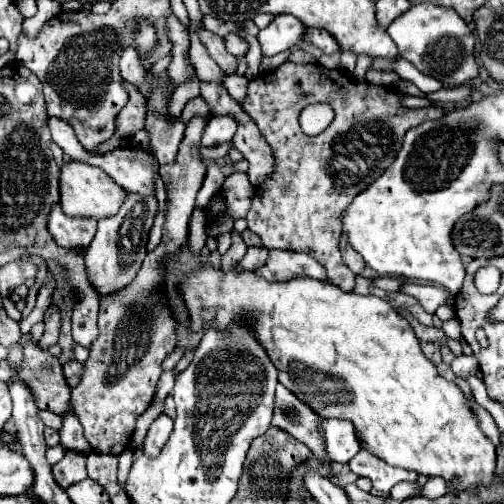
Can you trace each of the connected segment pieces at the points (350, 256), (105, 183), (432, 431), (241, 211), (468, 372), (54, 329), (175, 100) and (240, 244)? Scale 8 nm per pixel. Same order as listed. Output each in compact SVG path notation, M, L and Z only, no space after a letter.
M341 235L341 253L343 253L345 265L347 265L355 275L359 275L359 273L363 271L363 267L365 267L365 261L363 261L363 257L351 247L347 235Z
M71 161L61 167L61 209L69 217L83 217L83 219L105 219L117 215L119 207L123 205L127 193L119 187L107 173L99 171L99 167L91 167L87 163Z
M199 263L199 269L193 271L189 275L189 279L181 285L181 295L185 297L185 305L191 313L191 329L193 331L199 331L199 327L203 325L205 329L225 329L231 321L235 319L245 319L251 323L253 331L255 331L255 337L263 343L263 347L267 349L267 355L271 357L273 365L277 367L279 375L281 375L281 383L295 393L295 397L303 403L307 403L321 419L349 419L359 435L359 441L361 441L361 447L367 449L369 453L373 453L375 457L383 459L387 465L391 467L401 467L401 469L409 469L409 471L415 471L419 475L427 475L427 477L441 477L445 479L447 485L451 485L451 481L457 477L457 485L453 485L453 491L455 493L461 493L461 491L471 491L479 485L483 487L489 487L495 479L495 445L483 435L483 431L479 429L479 423L475 421L477 417L473 415L473 411L467 407L469 403L465 401L461 389L443 379L439 373L437 373L437 367L423 355L421 351L421 345L415 337L415 331L411 329L409 321L399 315L397 311L391 309L391 305L379 297L363 297L363 295L357 295L357 293L343 293L339 287L331 285L331 283L325 283L325 281L313 281L313 279L291 279L287 283L269 283L265 279L259 279L253 271L243 271L243 273L235 273L233 269L229 273L223 273L221 269L213 269L211 265L207 263Z
M233 173L223 183L223 197L227 205L227 215L233 219L245 219L253 199L253 187L247 179L247 173Z
M459 355L459 357L453 359L451 369L453 369L453 373L455 373L457 377L467 379L467 377L479 373L479 363L477 363L477 359L475 359L473 355L471 355L471 357L467 357L467 355Z
M51 303L51 305L47 307L45 335L43 335L43 339L41 339L37 345L41 345L43 349L47 349L49 345L55 345L57 339L59 339L59 331L61 331L61 313L59 313L59 309Z
M194 71L192 80L174 89L173 95L169 100L169 117L177 118L181 115L185 105L194 97L200 94L200 80Z
M234 230L231 231L232 245L229 250L222 256L221 267L224 272L229 271L234 264L238 263L247 251L242 237Z

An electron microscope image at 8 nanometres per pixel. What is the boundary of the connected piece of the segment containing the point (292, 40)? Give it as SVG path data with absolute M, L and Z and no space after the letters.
M277 15L257 35L263 55L277 55L281 51L295 47L303 29L303 23L299 23L299 19L295 19L293 15Z

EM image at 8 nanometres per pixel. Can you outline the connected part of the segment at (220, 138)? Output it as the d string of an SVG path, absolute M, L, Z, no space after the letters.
M223 115L223 117L211 117L211 121L207 123L205 127L205 133L203 133L203 147L217 147L217 145L223 145L227 141L231 141L237 133L237 121Z

